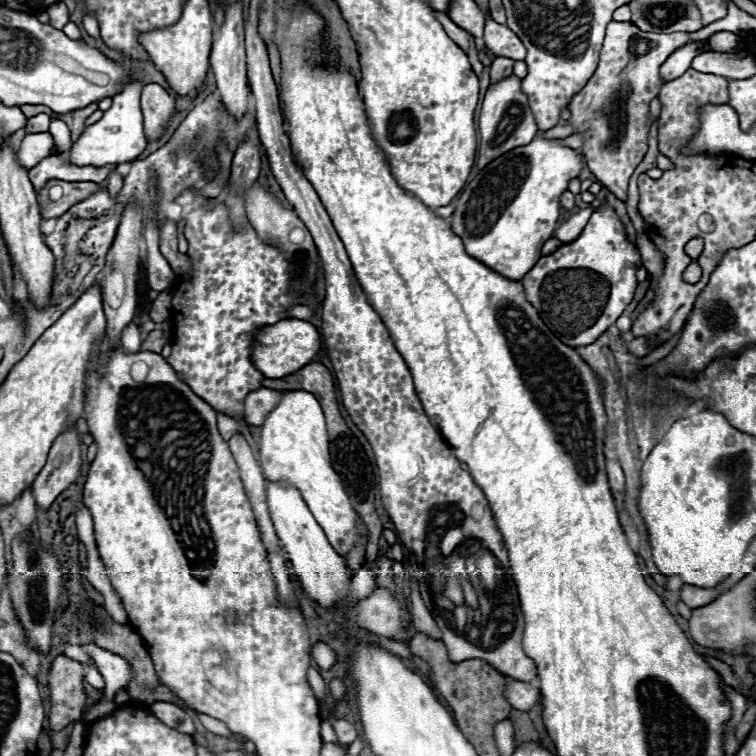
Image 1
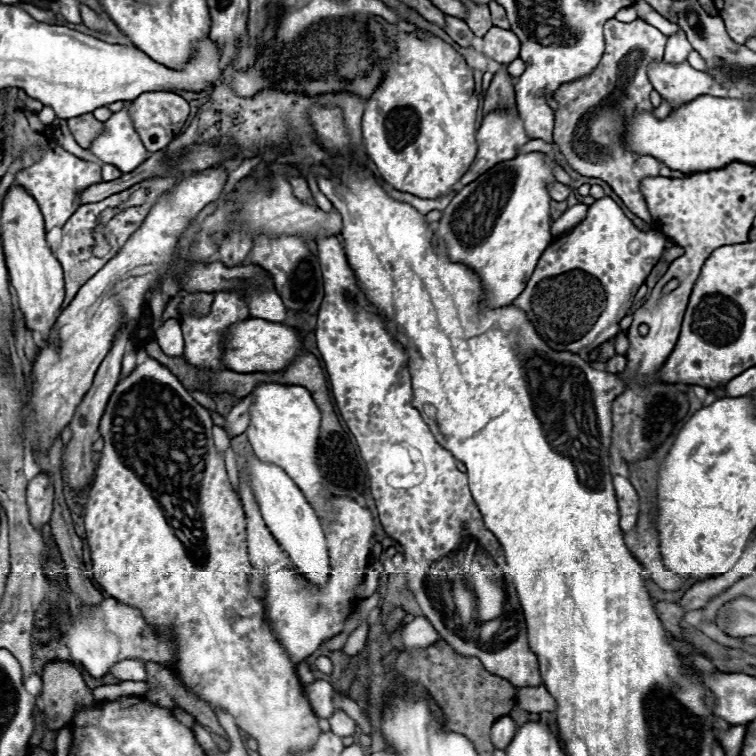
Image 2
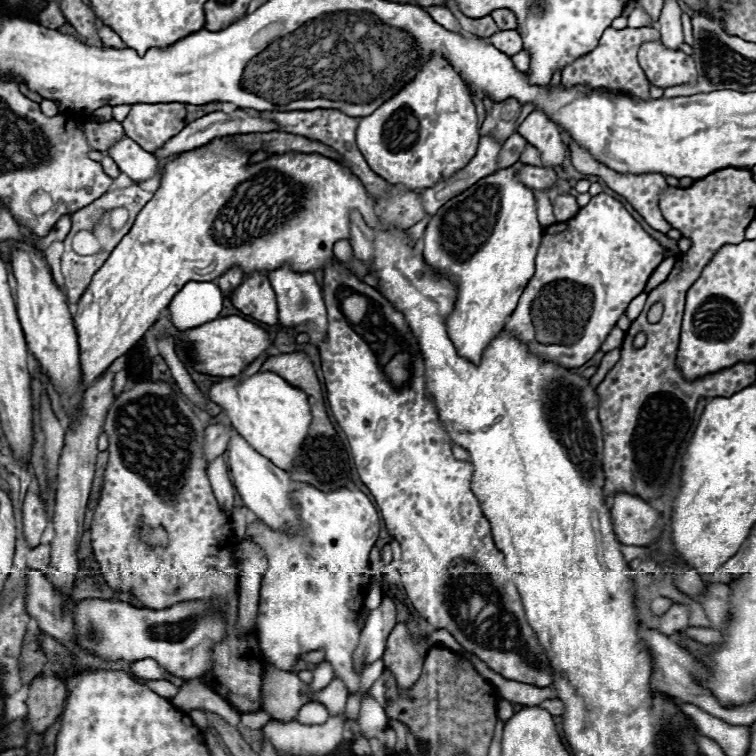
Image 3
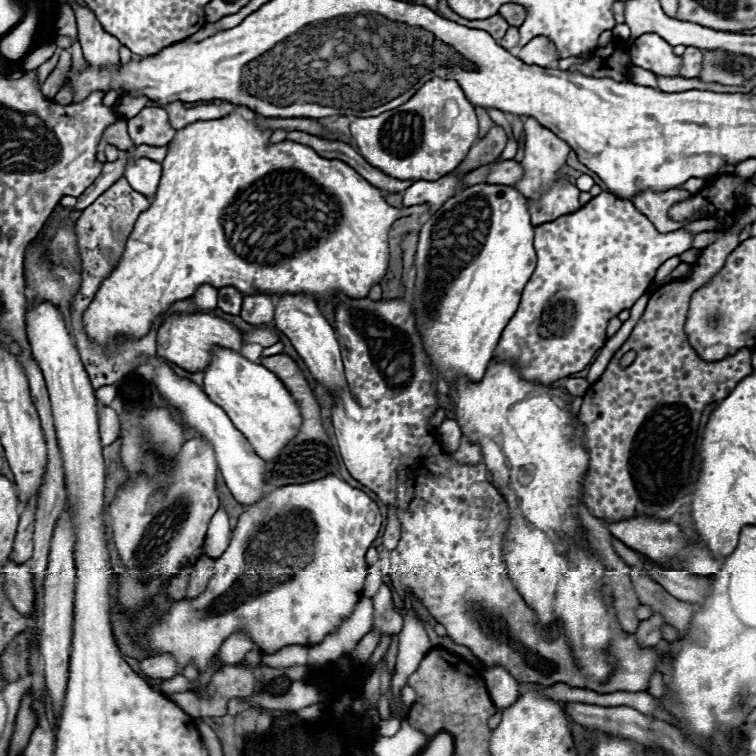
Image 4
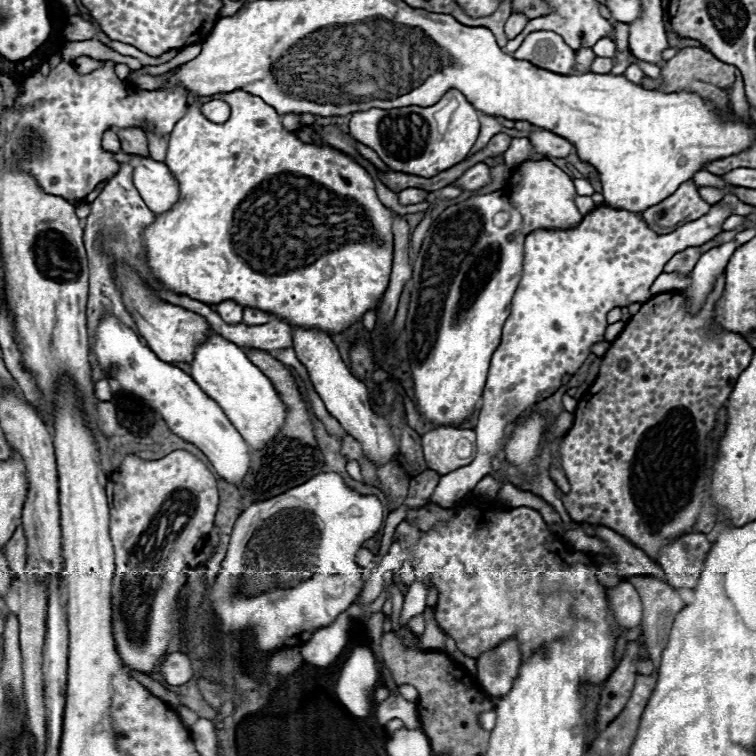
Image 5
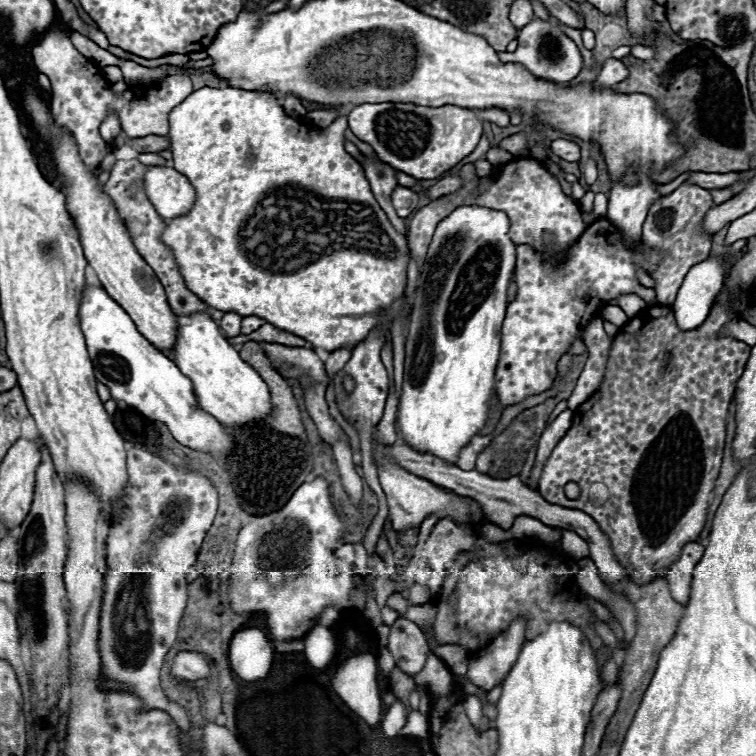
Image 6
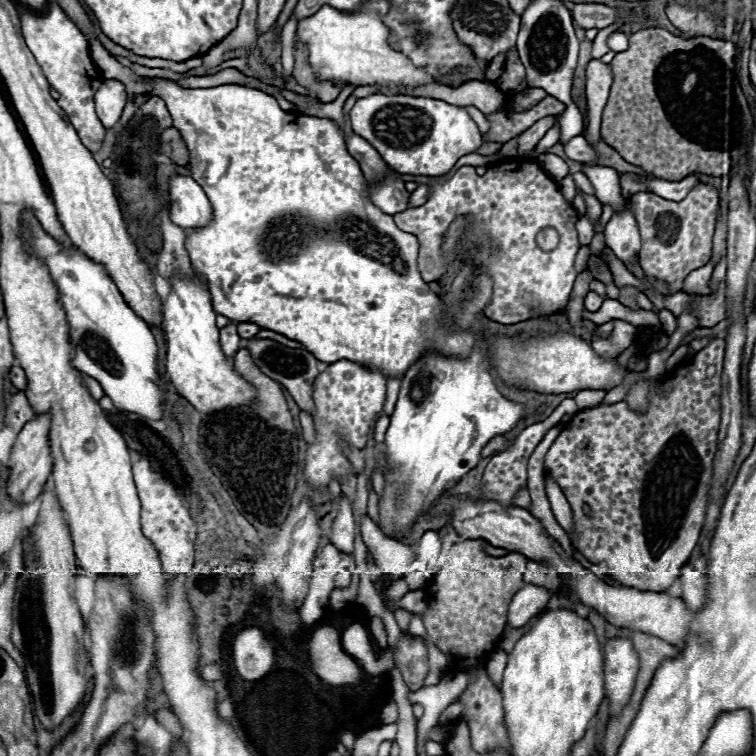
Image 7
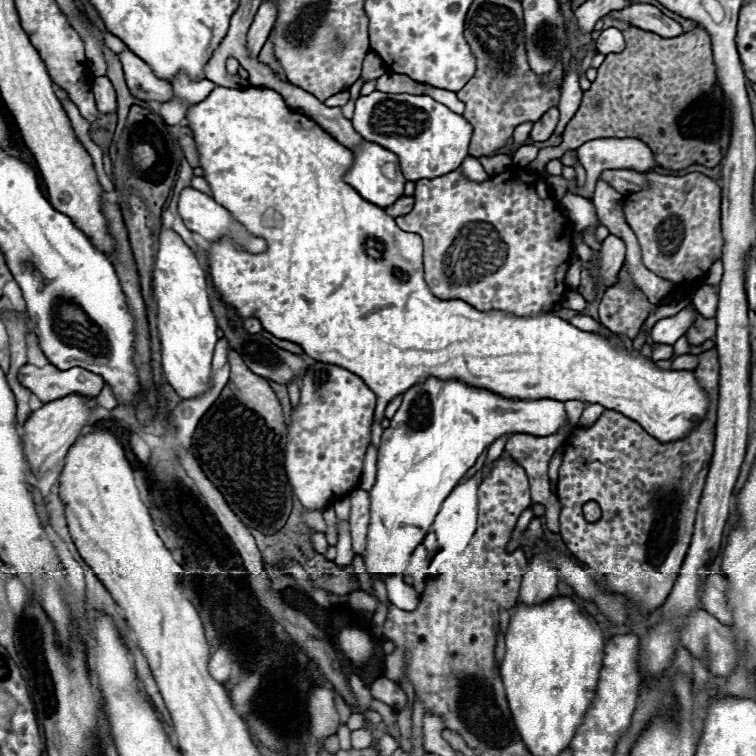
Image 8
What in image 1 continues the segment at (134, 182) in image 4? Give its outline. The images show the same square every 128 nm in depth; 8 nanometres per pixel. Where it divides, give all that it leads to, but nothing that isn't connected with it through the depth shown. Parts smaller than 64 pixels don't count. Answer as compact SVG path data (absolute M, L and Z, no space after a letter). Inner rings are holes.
M130 82L126 88L116 94L112 100L112 108L104 112L102 120L98 120L92 126L86 126L82 136L74 142L72 150L68 152L68 160L72 164L84 164L84 166L106 166L106 164L126 164L134 162L146 148L146 138L142 130L142 112L140 112L140 92L146 82Z

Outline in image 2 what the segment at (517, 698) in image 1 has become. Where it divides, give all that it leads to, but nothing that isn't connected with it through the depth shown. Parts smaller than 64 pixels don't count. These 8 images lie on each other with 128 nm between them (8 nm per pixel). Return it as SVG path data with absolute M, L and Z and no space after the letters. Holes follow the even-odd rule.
M544 686L540 688L522 688L518 690L518 704L534 714L540 712L554 712L556 710L556 702L554 698L548 694L548 690Z

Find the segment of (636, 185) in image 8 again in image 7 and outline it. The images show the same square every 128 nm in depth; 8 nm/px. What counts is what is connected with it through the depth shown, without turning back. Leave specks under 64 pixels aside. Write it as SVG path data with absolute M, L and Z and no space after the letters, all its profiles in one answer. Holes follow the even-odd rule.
M642 176L642 182L644 182L644 186L650 192L654 192L660 198L682 200L688 194L688 190L698 184L698 178L696 176L686 176L680 182L668 182L668 180L660 180L660 178L646 178L646 176Z

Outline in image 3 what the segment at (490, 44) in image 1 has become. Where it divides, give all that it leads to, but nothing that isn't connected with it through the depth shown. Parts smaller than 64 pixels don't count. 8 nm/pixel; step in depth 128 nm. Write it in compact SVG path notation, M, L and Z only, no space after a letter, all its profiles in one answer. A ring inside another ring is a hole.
M502 30L498 34L492 34L488 42L492 42L496 48L500 48L500 52L508 56L514 56L516 52L522 50L522 38L516 30Z

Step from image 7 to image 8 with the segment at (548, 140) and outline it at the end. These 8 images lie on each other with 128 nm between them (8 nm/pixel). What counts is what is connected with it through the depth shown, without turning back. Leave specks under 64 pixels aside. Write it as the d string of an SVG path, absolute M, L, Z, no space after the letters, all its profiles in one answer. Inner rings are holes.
M570 62L570 70L568 76L564 78L562 86L560 86L560 102L558 102L558 110L560 110L560 122L554 130L554 134L562 134L564 126L568 124L568 120L576 114L576 108L580 106L582 100L582 90L578 86L578 74L576 74L576 64Z

